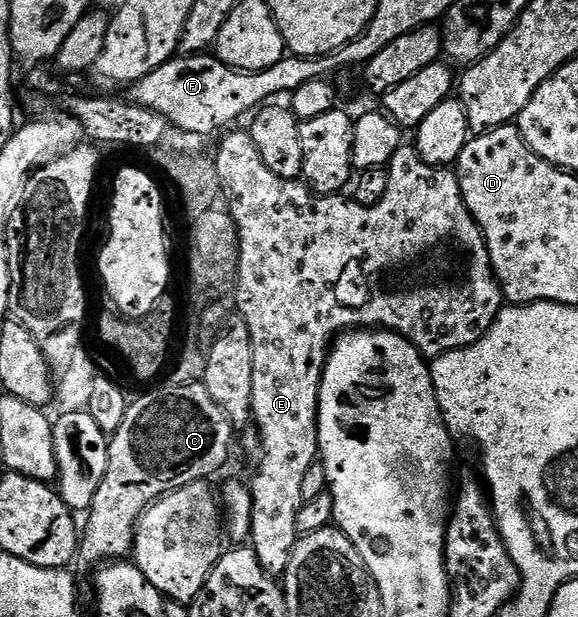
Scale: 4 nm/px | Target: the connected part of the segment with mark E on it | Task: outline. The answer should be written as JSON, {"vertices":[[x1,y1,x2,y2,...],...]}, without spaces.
{"vertices":[[232,129,223,136,224,140,216,147,214,152,214,158,216,161,216,168,218,169,218,177,224,182,224,191,228,195,228,204,230,205,230,213,234,217,236,222,236,232,240,238,240,277,236,281,236,293,234,296,234,302,236,307,240,310,239,318,247,325,250,329,250,337,252,338,252,344,254,345,254,389,252,390,252,417,254,425,258,430,259,438,262,440,262,454,264,456,260,459,260,468,256,471,256,476,250,479,250,490,252,493,252,534,250,536,250,546,253,553,258,557,260,564,266,569,269,575,273,577,283,576,286,568,290,565,290,557,294,553,294,545,297,539,300,538,298,533,298,513,300,512,300,506,304,504,306,498,306,492,304,492,304,482,308,479,308,470,312,466,317,466,318,456,320,453,320,434,318,433,318,425,320,424,320,383,324,380,324,364,328,361,328,353,334,342,334,340,341,333,347,333,353,329,383,329,386,331,395,331,397,335,401,335,403,339,409,339,409,341,420,350,421,355,425,357,435,357,438,355,445,355,447,351,457,351,460,347,469,347,477,343,486,332,488,332,494,325,494,321,500,316,502,308,505,306,506,300,504,297,504,291,500,287,500,282,496,280,496,274,492,268,492,262,490,261,490,253,488,252,488,246,484,240,484,234,482,229,477,225,476,218,470,213,470,209,464,204,464,198,462,197,462,189,458,185,458,177,456,176,455,170,449,169,448,167,435,167,430,165,426,161,422,161,422,157,412,145,402,145,398,149,398,153,394,153,391,163,388,164,386,170,388,172,388,184,386,185,386,193,382,197,382,201,378,201,373,207,364,207,358,202,353,201,351,198,344,199,340,195,317,195,307,183,300,179,283,179,278,177,278,173,274,173,270,170,266,161,262,161,262,157,258,157,258,145,254,145,251,134,247,130,236,131,240,129]]}

